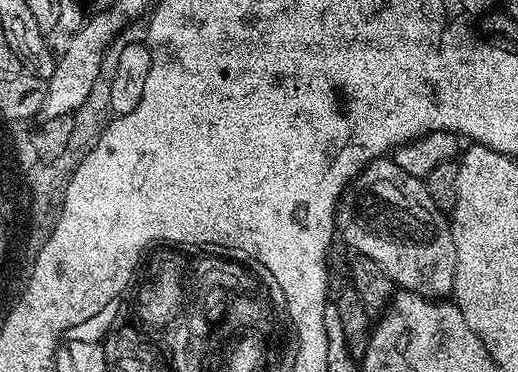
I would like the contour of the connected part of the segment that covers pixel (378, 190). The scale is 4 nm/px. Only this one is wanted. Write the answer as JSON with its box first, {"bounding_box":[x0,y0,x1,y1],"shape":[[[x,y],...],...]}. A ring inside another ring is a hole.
{"bounding_box":[336,158,456,301],"shape":[[[395,158],[374,160],[352,180],[348,190],[336,204],[336,231],[339,238],[340,235],[344,238],[346,246],[353,247],[355,254],[364,255],[378,264],[397,288],[405,287],[405,292],[422,295],[433,301],[452,295],[456,276],[456,250],[449,220],[445,212],[438,210],[434,201],[430,201],[430,193],[426,193],[424,180],[410,177],[410,173],[398,169]]]}

